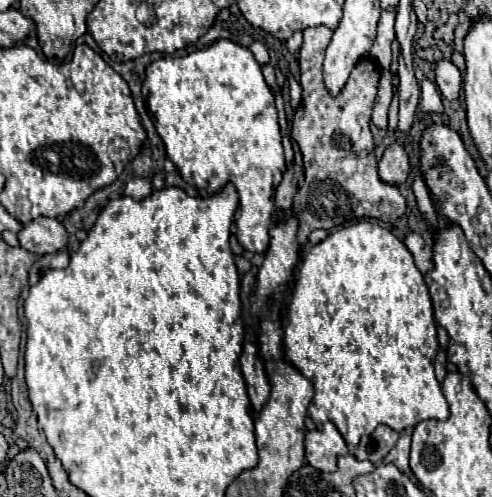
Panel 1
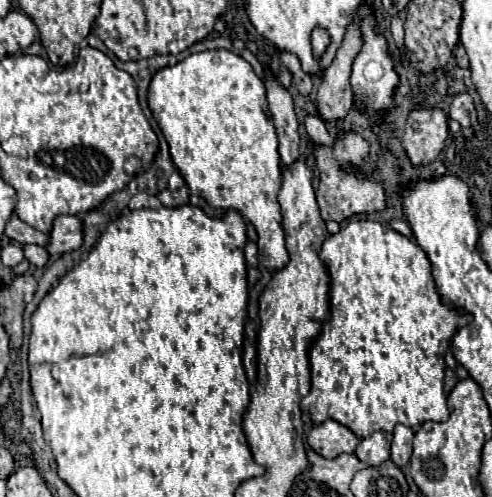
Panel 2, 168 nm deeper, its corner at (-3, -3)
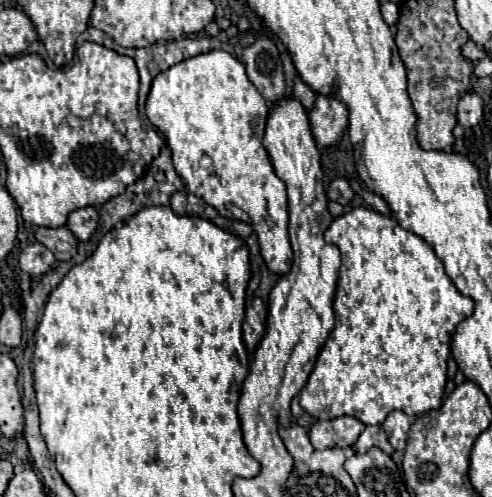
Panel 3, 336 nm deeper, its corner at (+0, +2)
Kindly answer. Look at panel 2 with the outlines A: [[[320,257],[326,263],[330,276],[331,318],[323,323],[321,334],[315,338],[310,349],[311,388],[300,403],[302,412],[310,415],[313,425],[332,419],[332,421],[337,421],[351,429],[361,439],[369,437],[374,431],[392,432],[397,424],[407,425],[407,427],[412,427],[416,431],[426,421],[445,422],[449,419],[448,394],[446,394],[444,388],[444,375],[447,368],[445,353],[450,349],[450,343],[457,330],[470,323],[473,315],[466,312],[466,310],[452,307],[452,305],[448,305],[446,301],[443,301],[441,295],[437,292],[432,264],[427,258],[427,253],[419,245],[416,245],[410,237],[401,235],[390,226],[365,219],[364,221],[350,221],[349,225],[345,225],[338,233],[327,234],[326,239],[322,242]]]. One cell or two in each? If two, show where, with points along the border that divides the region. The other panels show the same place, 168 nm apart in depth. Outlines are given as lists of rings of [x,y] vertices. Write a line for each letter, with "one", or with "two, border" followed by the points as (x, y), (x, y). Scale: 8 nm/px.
A: one

